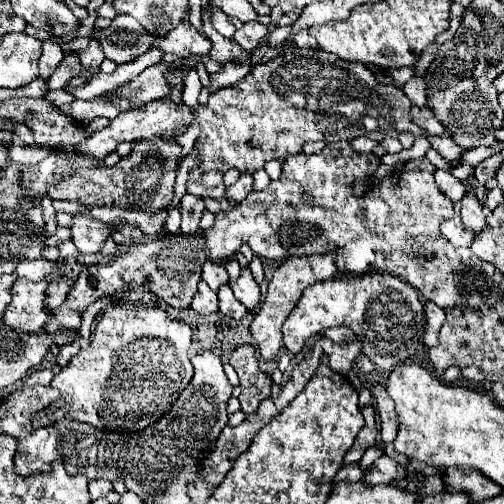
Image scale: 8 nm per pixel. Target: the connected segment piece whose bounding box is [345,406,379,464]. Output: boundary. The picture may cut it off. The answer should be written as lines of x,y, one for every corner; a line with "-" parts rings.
367,406
367,408
363,408
361,412
363,412
363,416
365,416
365,426
363,426
363,430
357,434
355,444
351,446
351,450
347,452
345,464
359,462
361,456
363,456
363,452
365,452
369,446
373,446
373,444
377,442
377,436
379,436
379,430
377,430
377,426
375,426
375,410
373,410
371,406

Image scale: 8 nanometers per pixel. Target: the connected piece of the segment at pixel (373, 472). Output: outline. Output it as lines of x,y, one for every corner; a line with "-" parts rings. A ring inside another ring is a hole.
381,456
375,460
373,466
369,466
363,474
363,482
367,486
377,486
377,484
393,484
405,478
405,466
397,464
389,456

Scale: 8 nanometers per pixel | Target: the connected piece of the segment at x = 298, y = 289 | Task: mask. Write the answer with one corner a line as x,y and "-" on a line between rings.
321,254
321,256
295,256
295,258
287,258
275,272
273,272
273,278
269,282
269,290
267,290
267,296
265,296
265,302
261,304
257,316
253,318
249,330
251,330
251,336
253,340
257,342
259,350
261,350
261,356
265,360
275,360
277,354
279,354
279,348
281,348
281,326
283,322
287,320
287,316
291,314
291,310
295,308
297,300
301,298
303,290
309,286
309,284
315,284
319,280
327,280
327,278
333,278
337,274
337,268
335,268
335,260
331,254

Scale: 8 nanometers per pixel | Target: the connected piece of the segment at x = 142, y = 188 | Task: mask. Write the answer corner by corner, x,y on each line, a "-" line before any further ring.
153,136
145,138
133,144
133,150
127,158
121,158
113,168
89,168
81,170
73,178
63,180
59,186
51,188
49,196
55,200
67,200
67,202
79,202
83,206
115,206
125,210
141,210
149,214
157,214
165,210
173,202
173,188
175,178
179,170
179,154
181,146
177,144
177,138
163,138

